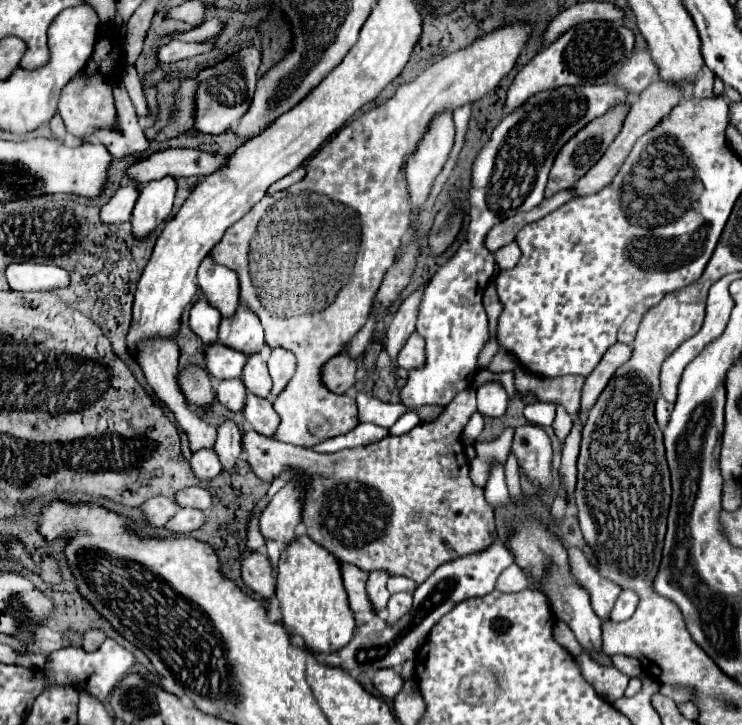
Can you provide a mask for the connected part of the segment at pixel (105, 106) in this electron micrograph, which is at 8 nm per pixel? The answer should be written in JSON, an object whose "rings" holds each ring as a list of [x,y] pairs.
{"rings":[[[92,76],[92,78],[80,78],[80,80],[72,80],[64,86],[60,102],[58,102],[58,114],[64,120],[66,132],[74,134],[80,142],[84,142],[94,130],[116,130],[118,122],[116,122],[116,108],[114,108],[114,96],[112,92],[104,90],[106,82],[100,76]]]}

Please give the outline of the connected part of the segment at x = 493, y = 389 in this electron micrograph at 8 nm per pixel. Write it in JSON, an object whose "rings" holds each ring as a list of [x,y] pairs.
{"rings":[[[488,382],[478,388],[478,412],[490,418],[500,418],[506,412],[508,394],[498,382]]]}

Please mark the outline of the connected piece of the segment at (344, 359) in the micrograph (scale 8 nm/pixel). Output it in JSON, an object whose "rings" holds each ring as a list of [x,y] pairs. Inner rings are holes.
{"rings":[[[338,354],[322,370],[322,380],[334,394],[344,394],[356,384],[356,360],[348,354]]]}

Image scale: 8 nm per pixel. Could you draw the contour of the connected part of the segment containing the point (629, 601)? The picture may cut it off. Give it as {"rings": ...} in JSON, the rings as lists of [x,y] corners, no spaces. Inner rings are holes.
{"rings":[[[622,590],[622,594],[618,596],[618,600],[616,600],[616,606],[614,606],[614,610],[612,610],[612,614],[610,614],[610,620],[628,620],[630,616],[632,616],[632,612],[636,610],[636,606],[638,606],[638,596],[636,596],[636,592],[632,592],[632,590]]]}

